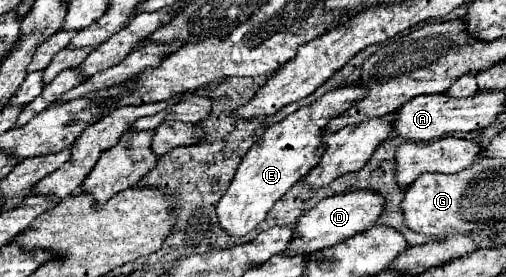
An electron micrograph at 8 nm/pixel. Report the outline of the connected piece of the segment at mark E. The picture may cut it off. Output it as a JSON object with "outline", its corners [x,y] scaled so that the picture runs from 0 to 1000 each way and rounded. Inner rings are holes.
{"outline":[[[711,307],[668,314],[636,357],[625,357],[617,379],[597,386],[561,437],[526,466],[526,480],[482,560],[451,690],[427,740],[431,805],[451,856],[482,856],[502,834],[514,798],[522,798],[538,740],[625,596],[628,560],[640,538],[636,480],[648,437],[680,408],[696,372],[711,365],[719,343],[723,321]]]}

